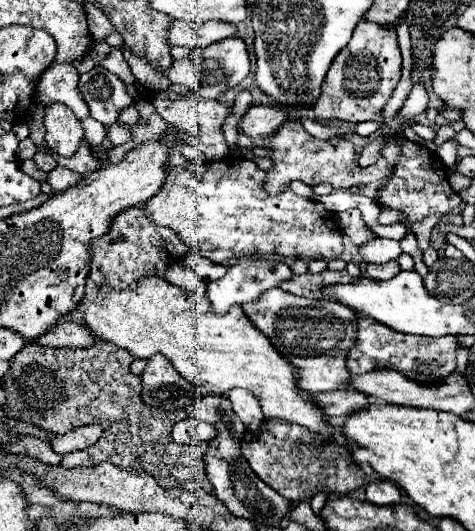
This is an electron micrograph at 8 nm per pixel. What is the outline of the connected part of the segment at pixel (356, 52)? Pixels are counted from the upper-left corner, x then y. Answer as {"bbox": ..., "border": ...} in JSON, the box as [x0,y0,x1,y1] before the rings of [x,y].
{"bbox":[314,20,402,122],"border":[[[362,20],[352,40],[340,54],[334,58],[324,84],[320,98],[314,104],[314,112],[320,120],[338,118],[342,122],[366,122],[378,120],[384,104],[390,100],[396,84],[402,78],[402,56],[398,48],[398,38],[394,28],[382,28],[374,22]]]}

